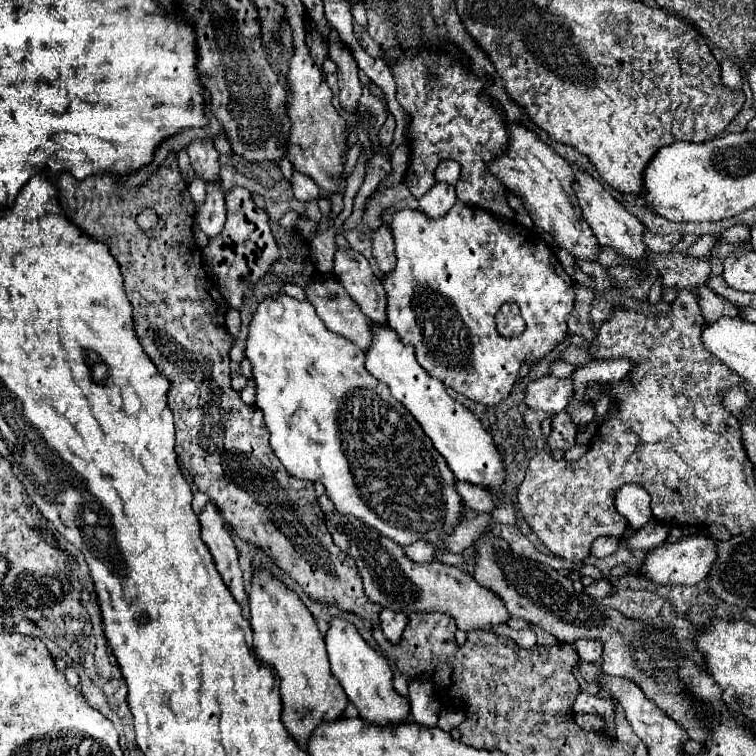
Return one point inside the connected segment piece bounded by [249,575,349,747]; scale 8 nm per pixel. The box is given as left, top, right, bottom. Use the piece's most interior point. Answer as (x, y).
(286, 638)

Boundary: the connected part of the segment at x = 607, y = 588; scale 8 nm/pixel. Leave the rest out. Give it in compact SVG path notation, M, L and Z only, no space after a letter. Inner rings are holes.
M599 579L599 581L595 581L593 585L589 585L589 587L585 587L585 593L587 595L593 595L593 597L605 597L605 595L611 595L615 591L615 585L613 583L609 583L607 579Z

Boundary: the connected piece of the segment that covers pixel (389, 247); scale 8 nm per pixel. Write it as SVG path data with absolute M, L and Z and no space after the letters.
M387 225L379 227L377 235L373 235L373 257L383 273L391 273L395 269L395 263L397 263L395 241Z

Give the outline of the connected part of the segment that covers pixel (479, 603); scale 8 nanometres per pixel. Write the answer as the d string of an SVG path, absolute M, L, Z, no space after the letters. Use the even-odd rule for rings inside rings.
M339 511L327 515L327 529L333 535L337 547L353 555L363 577L367 597L381 607L405 615L439 611L453 617L457 629L461 631L491 631L495 625L507 623L511 617L505 609L505 603L491 589L481 587L473 579L473 575L469 575L461 567L445 565L439 561L433 561L433 565L417 565L405 557L403 549L397 543L381 537L379 531L373 531L373 527L365 527L351 515L341 515Z

